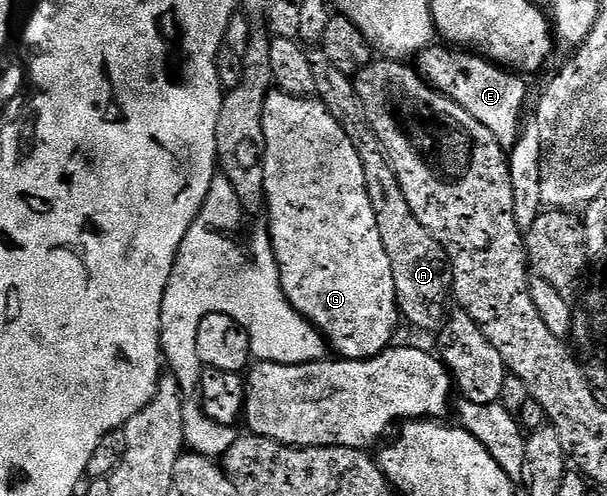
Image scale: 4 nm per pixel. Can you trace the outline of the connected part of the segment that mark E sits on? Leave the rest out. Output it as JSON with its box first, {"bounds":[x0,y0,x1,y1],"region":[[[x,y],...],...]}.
{"bounds":[415,45,525,145],"region":[[[430,45],[416,56],[415,67],[422,79],[441,95],[446,95],[455,105],[467,109],[481,127],[486,127],[491,134],[502,144],[508,145],[517,135],[517,126],[521,121],[521,106],[525,103],[525,87],[516,79],[516,74],[510,73],[506,68],[489,62],[488,59],[464,49],[454,49],[449,45]]]}

